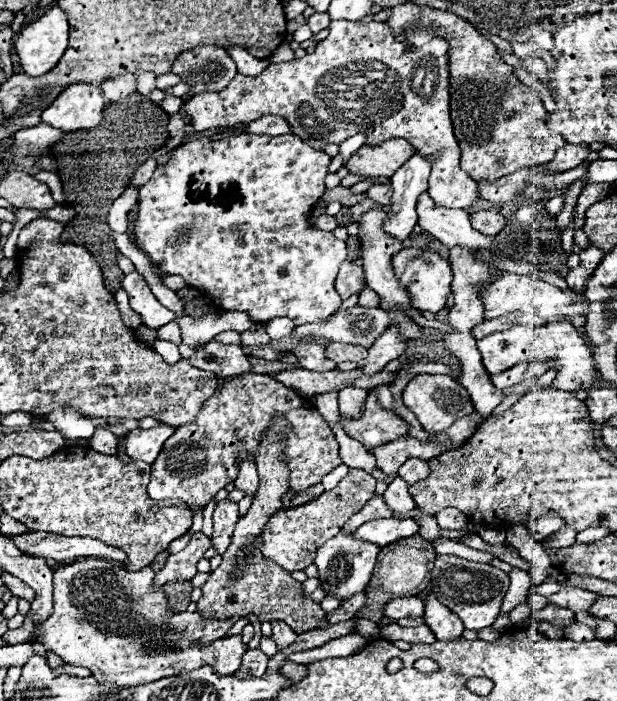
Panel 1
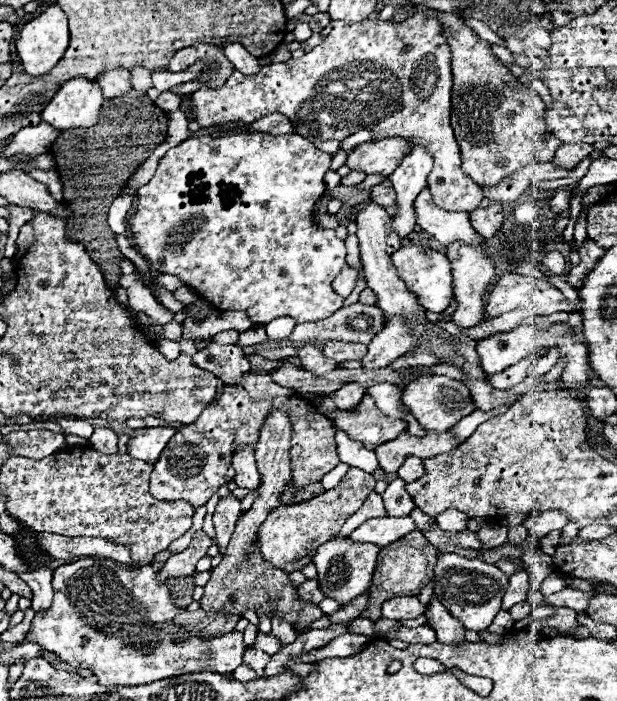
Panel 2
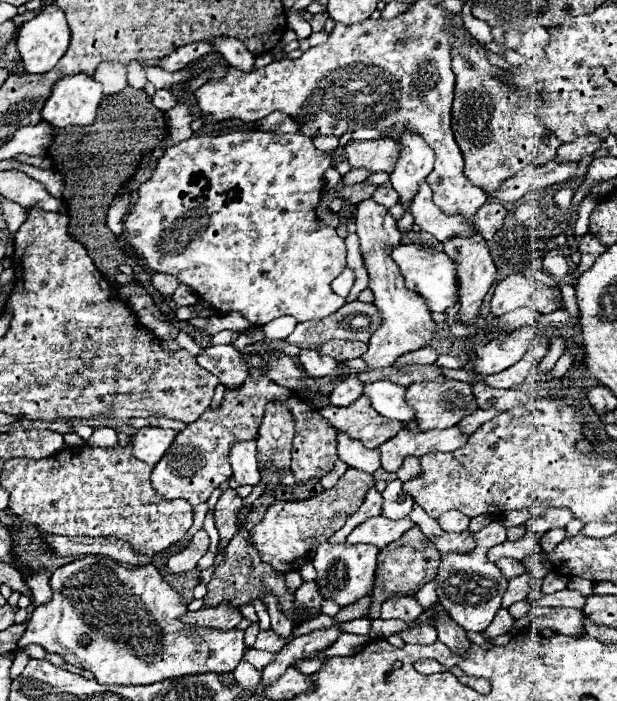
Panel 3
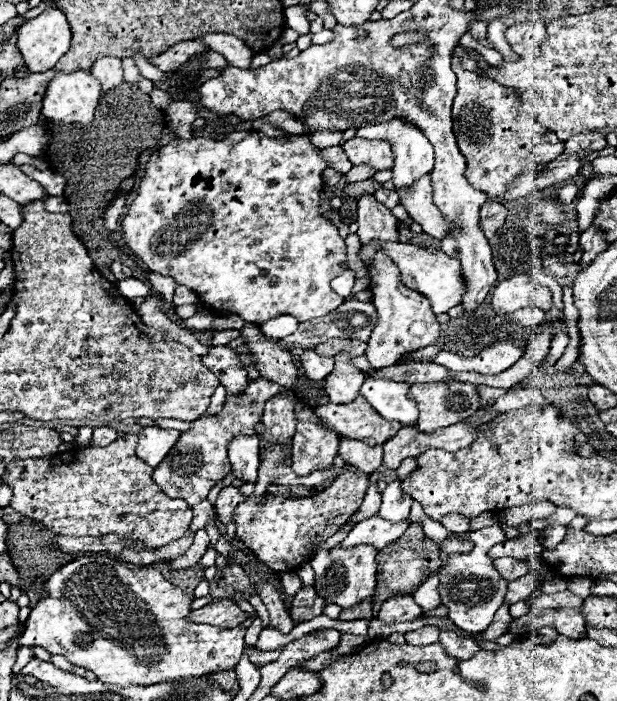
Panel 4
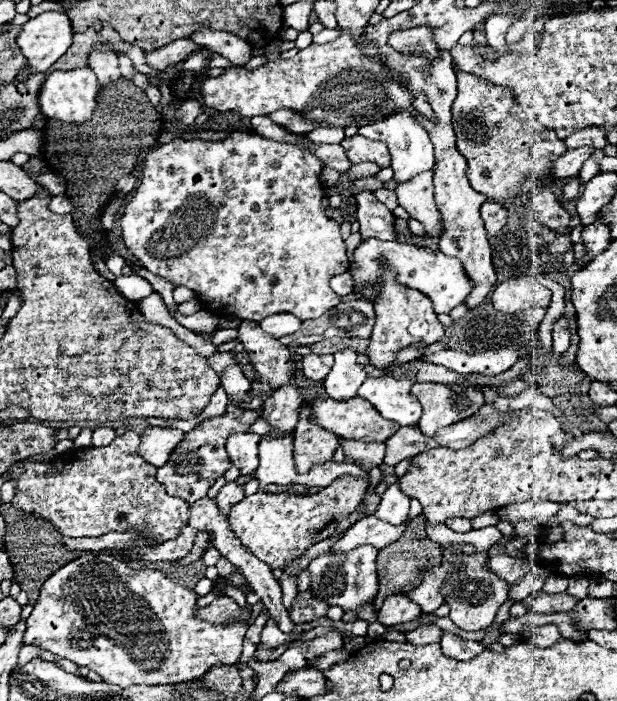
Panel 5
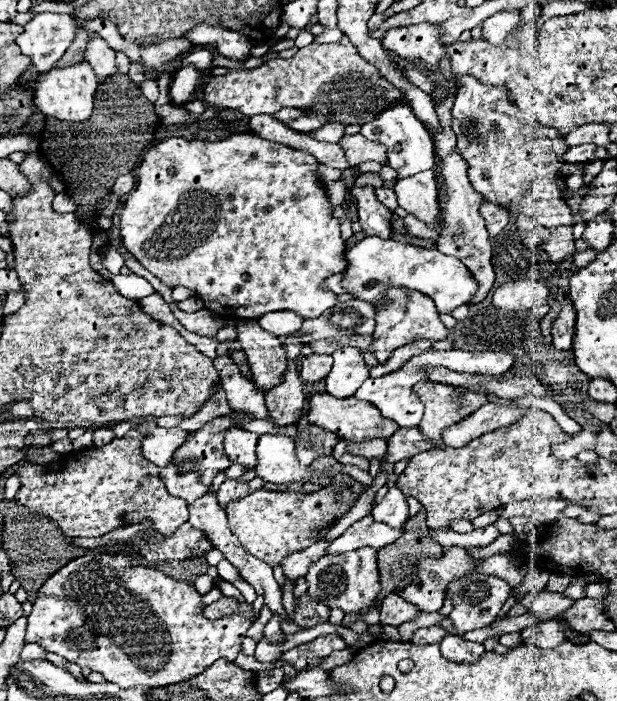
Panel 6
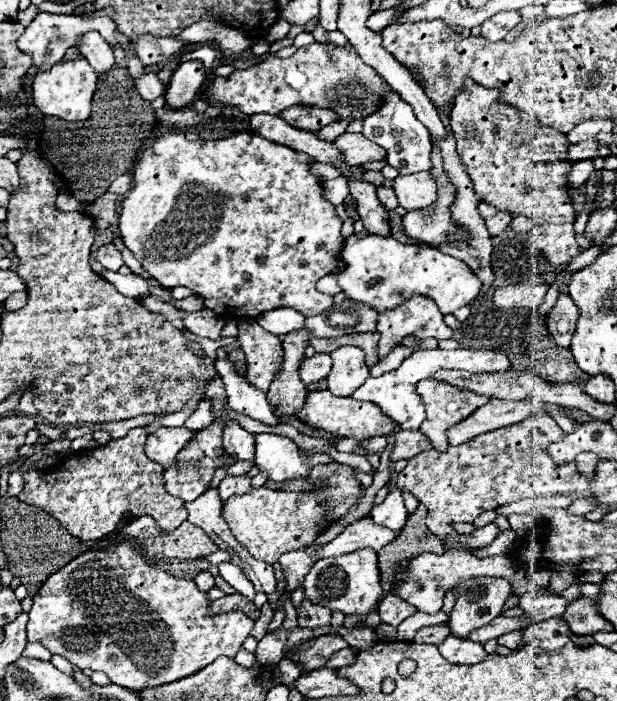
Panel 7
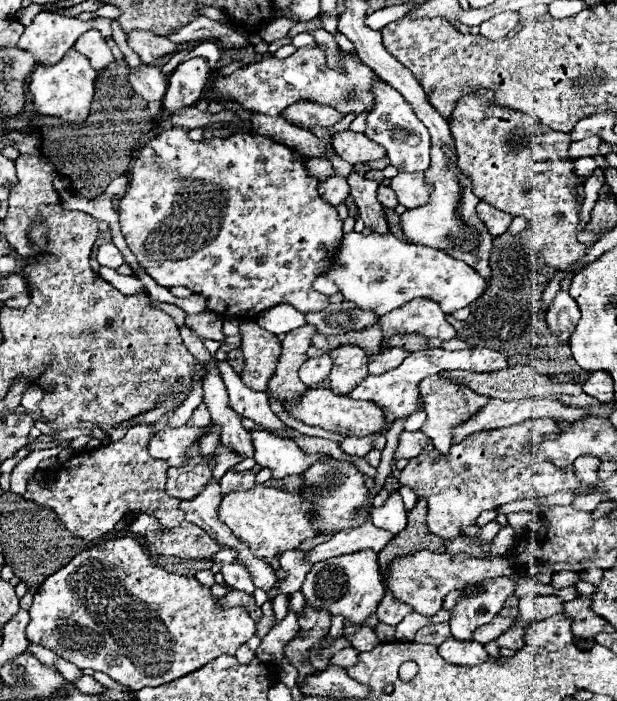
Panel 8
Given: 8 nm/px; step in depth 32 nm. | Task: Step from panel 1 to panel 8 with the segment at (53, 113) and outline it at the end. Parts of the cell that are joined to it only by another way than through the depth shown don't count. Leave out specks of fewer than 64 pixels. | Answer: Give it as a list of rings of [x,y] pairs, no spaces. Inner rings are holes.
[[[70,50],[58,64],[42,68],[36,66],[30,82],[30,94],[36,110],[42,116],[56,116],[64,120],[84,120],[90,114],[90,102],[94,96],[94,80],[98,72],[90,66],[88,58],[76,50]]]

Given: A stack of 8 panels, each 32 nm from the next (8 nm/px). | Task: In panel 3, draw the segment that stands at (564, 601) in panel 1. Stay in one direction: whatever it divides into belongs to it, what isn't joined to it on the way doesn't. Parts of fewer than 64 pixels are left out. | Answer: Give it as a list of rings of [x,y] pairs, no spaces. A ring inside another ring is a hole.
[[[560,590],[560,592],[554,592],[554,594],[546,594],[538,600],[538,606],[552,606],[552,608],[576,608],[576,610],[582,610],[586,606],[586,598],[588,596],[582,596],[580,592],[576,590]]]

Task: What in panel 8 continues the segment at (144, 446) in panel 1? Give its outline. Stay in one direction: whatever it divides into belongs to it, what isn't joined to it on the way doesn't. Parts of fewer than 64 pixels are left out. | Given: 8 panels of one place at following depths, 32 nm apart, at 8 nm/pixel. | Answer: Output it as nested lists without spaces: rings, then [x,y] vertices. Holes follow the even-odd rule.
[[[162,428],[150,438],[148,452],[156,460],[166,460],[170,466],[180,466],[186,462],[184,452],[200,438],[202,432],[206,432],[206,428]]]

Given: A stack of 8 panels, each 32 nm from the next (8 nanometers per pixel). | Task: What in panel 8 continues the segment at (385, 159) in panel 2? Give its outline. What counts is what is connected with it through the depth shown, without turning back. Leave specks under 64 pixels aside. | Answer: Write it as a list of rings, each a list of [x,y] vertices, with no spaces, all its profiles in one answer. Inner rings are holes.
[[[340,132],[332,138],[332,146],[338,152],[338,156],[346,162],[354,164],[362,164],[362,162],[372,162],[372,160],[380,160],[386,156],[386,150],[382,146],[378,146],[376,142],[372,142],[370,138],[366,138],[364,134],[358,132]]]

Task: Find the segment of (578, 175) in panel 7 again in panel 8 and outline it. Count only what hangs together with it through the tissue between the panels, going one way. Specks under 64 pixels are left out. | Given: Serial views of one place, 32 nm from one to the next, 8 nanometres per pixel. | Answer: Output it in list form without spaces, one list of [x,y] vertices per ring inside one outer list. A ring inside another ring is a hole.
[[[580,158],[580,160],[574,160],[574,178],[576,178],[576,180],[588,180],[594,170],[596,170],[594,158]]]

